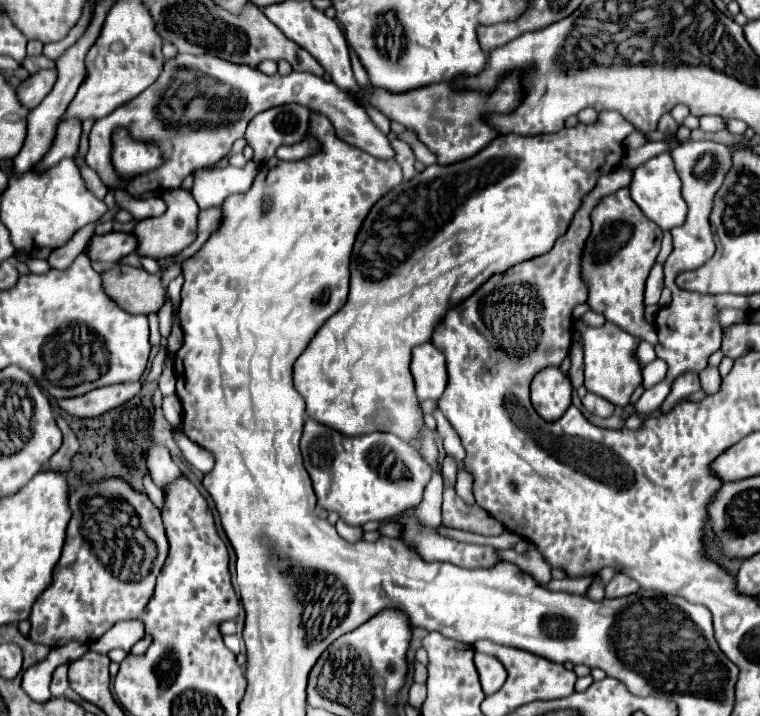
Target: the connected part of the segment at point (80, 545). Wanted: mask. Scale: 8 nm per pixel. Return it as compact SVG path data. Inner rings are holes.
M109 478L97 484L81 482L69 496L69 508L73 512L73 518L67 528L67 542L61 560L53 574L53 584L35 600L29 618L29 638L51 648L65 646L73 640L89 646L117 622L141 618L153 594L155 578L169 554L169 542L159 510L147 498L147 494L133 490L123 478Z

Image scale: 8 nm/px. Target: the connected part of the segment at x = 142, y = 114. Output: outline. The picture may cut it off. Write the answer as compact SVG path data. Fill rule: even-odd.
M177 54L175 58L165 62L165 68L157 82L141 92L141 96L133 98L129 104L123 104L121 108L117 108L117 112L105 116L105 120L97 120L93 124L85 162L93 170L97 170L105 186L115 186L117 174L111 164L111 134L117 126L125 126L137 140L157 142L159 148L165 152L165 164L155 172L125 182L123 188L131 196L139 196L147 190L173 190L179 188L181 182L195 168L221 162L225 154L231 152L233 142L237 138L243 138L249 120L279 104L301 104L313 112L321 112L333 122L337 136L347 144L357 146L359 150L369 152L377 158L387 160L395 156L387 136L369 120L367 112L357 104L357 100L353 100L349 92L343 92L333 82L327 82L309 72L267 76L257 68L233 64L217 56Z

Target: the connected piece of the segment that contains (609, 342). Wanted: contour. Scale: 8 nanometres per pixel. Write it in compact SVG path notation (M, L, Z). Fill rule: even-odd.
M577 320L575 328L579 330L583 346L585 346L585 388L591 394L597 394L597 396L609 400L615 406L627 406L635 388L643 382L641 364L635 356L639 338L631 336L629 332L617 328L615 324L609 324L609 322L595 328L595 326L585 324L583 320Z

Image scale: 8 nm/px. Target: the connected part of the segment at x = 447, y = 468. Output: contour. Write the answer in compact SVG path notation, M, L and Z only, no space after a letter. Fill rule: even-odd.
M446 455L442 464L442 475L444 484L447 484L447 486L455 484L457 467L457 462L449 455Z

